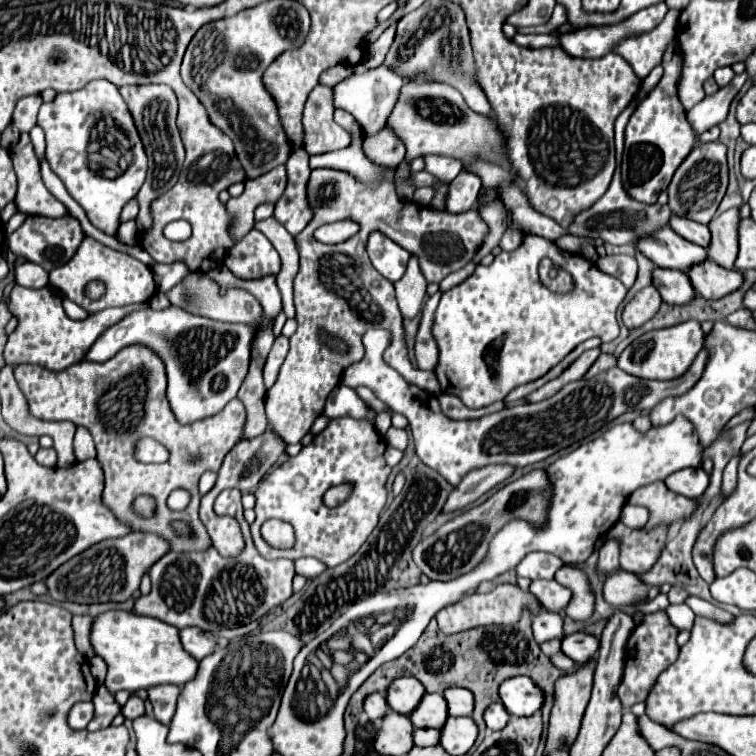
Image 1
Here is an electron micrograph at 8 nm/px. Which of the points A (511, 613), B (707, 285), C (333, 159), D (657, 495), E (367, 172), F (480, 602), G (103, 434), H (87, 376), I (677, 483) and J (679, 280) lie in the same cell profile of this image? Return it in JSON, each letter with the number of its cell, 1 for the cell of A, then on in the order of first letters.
{"A":1,"B":2,"C":3,"D":4,"E":3,"F":1,"G":5,"H":5,"I":6,"J":7}

